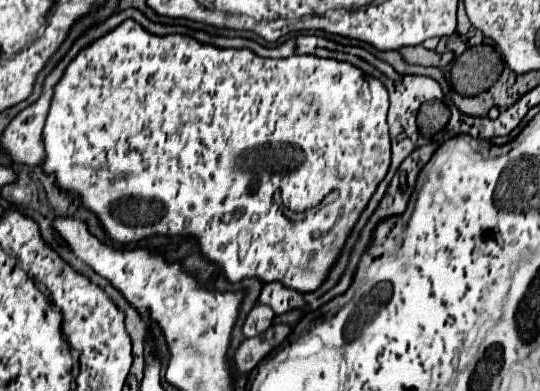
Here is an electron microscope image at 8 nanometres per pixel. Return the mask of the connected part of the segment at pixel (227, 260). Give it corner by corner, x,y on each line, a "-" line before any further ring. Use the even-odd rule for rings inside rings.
126,20
116,30
84,48
66,68
54,92
48,124
44,126
46,162
42,168
46,174
56,174
56,182
62,190
76,192
82,198
84,208
92,210
104,224
108,236
120,244
138,242
156,234
190,234
198,238
202,254
210,262
222,266
230,282
256,276
262,282
282,282
284,286
306,294
318,290
328,278
332,266
342,254
346,238
388,172
391,163
391,138
386,124
389,105
389,93
382,82
366,76
348,62
316,56
290,56
282,60
260,58
250,50
222,50
180,34
154,36
142,30
134,20
-
316,262
324,262
320,274
316,274

